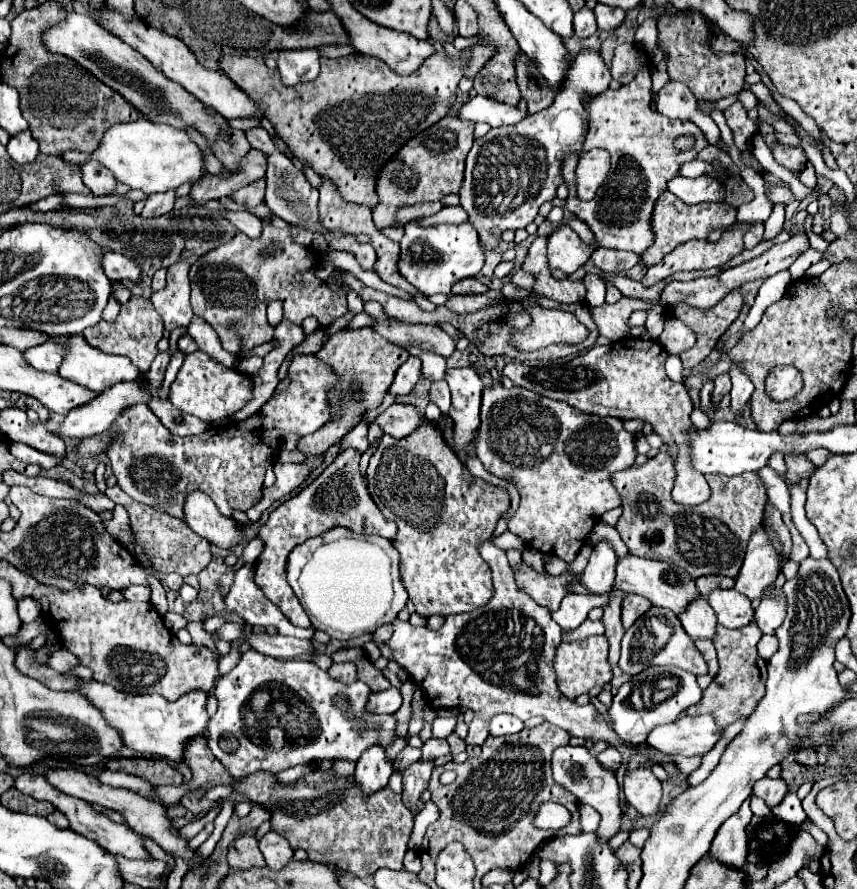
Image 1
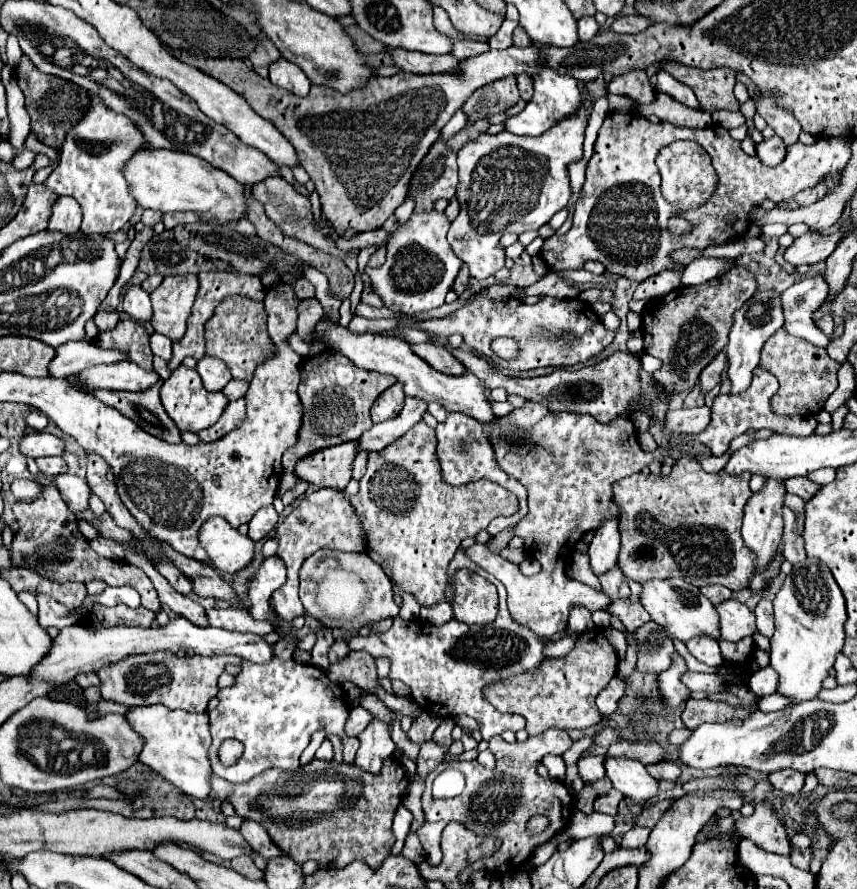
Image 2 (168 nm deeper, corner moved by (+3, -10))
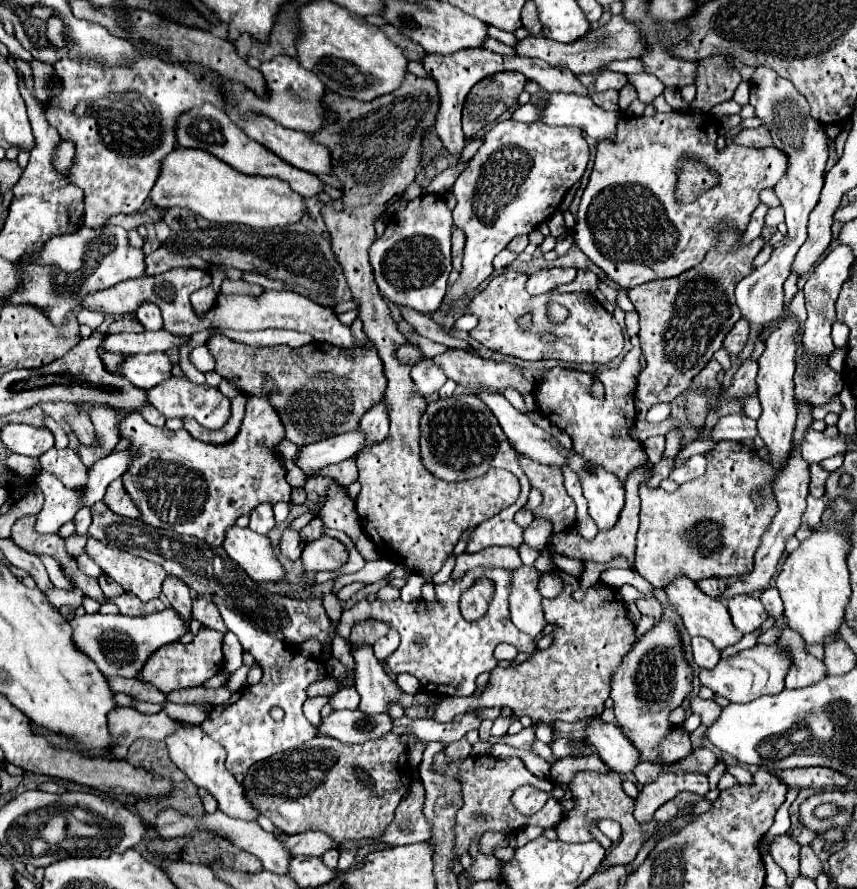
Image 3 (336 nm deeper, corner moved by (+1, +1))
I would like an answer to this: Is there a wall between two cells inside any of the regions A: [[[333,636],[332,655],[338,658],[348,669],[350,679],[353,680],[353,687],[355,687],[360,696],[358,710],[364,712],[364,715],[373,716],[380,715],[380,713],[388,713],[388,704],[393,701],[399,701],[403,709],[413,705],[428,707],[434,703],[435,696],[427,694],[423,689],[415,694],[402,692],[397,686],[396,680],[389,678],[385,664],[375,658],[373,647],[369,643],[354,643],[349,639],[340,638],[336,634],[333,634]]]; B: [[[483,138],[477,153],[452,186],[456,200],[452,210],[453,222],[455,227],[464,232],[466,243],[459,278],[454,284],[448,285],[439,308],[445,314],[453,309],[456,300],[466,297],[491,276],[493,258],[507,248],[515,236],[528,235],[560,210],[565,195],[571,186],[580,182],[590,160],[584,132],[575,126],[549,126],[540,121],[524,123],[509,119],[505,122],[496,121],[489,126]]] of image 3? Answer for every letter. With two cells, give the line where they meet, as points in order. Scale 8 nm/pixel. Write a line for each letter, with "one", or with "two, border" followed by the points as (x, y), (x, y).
A: two, border (347, 640), (348, 652), (353, 660), (353, 679)
B: one

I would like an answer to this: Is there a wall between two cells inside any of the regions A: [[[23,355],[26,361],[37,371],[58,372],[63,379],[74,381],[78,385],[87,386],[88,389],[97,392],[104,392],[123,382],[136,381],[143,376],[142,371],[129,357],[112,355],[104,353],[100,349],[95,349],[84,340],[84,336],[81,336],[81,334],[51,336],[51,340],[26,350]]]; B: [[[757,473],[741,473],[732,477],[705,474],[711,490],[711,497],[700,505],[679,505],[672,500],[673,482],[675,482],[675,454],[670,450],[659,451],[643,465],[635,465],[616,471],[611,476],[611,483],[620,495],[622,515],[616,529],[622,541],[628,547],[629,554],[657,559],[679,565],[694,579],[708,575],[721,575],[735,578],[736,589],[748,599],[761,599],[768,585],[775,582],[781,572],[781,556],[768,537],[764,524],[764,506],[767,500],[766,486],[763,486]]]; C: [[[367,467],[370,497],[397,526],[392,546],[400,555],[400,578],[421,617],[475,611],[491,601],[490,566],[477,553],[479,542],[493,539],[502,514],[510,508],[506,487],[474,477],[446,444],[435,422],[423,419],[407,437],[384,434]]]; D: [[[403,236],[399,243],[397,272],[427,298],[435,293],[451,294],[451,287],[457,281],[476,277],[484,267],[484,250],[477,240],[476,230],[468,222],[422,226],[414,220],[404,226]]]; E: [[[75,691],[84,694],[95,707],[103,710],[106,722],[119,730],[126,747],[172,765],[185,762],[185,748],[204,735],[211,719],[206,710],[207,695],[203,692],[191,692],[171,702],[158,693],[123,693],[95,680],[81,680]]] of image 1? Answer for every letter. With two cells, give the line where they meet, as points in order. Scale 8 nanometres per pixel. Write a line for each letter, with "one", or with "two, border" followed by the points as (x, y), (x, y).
A: two, border (51, 340), (63, 341), (66, 346), (66, 355), (58, 371)
B: two, border (762, 524), (751, 533), (745, 547), (742, 564), (735, 578)
C: one
D: one
E: one

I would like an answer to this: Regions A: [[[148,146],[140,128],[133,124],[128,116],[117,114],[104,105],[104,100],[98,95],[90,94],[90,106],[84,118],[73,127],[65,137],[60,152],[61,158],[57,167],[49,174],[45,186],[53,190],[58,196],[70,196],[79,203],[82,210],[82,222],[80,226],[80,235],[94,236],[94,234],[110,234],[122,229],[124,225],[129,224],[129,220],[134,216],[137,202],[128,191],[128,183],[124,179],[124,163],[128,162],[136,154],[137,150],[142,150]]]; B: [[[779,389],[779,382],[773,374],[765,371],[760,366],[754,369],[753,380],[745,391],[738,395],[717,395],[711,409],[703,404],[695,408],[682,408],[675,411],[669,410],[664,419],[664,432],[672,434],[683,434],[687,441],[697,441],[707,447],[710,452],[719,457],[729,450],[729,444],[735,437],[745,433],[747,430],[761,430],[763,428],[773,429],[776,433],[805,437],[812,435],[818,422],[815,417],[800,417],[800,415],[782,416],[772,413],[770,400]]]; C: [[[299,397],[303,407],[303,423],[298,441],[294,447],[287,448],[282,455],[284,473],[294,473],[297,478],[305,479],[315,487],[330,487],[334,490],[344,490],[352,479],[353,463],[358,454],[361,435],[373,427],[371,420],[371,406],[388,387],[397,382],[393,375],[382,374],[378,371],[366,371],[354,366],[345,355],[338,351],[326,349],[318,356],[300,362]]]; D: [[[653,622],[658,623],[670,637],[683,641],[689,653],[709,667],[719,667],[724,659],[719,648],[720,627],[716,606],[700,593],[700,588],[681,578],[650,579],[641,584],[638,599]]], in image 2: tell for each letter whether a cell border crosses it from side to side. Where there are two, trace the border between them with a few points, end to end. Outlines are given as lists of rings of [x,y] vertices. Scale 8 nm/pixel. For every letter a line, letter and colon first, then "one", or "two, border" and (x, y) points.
A: one
B: two, border (710, 409), (707, 426), (697, 433), (686, 435)
C: two, border (357, 440), (340, 442), (304, 456), (295, 465), (294, 472)
D: two, border (718, 640), (708, 634), (697, 634), (684, 642)

